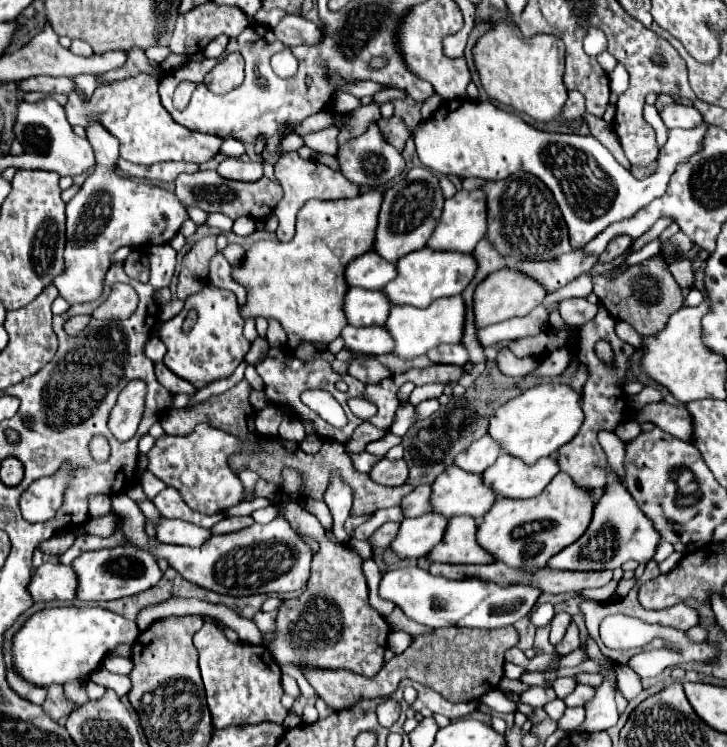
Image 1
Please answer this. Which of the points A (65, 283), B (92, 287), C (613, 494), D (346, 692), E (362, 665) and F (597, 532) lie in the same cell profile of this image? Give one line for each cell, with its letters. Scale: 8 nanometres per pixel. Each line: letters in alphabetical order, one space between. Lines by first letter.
A B
C F
D
E

